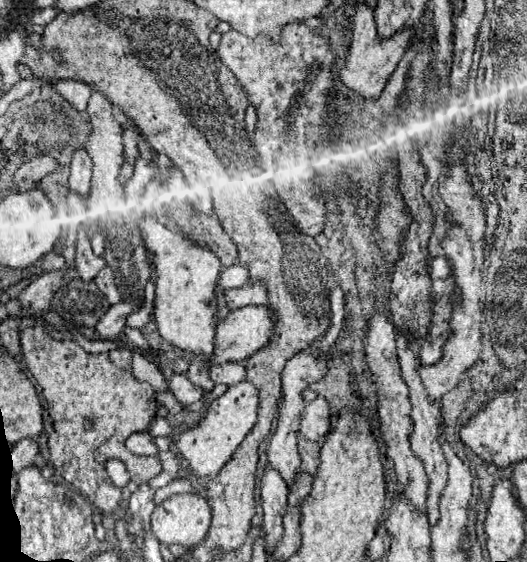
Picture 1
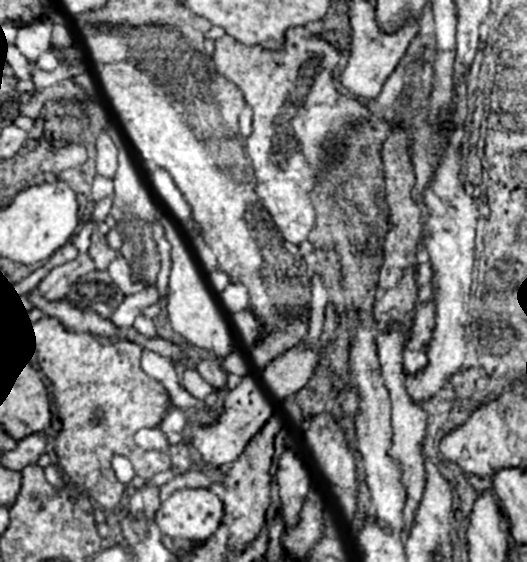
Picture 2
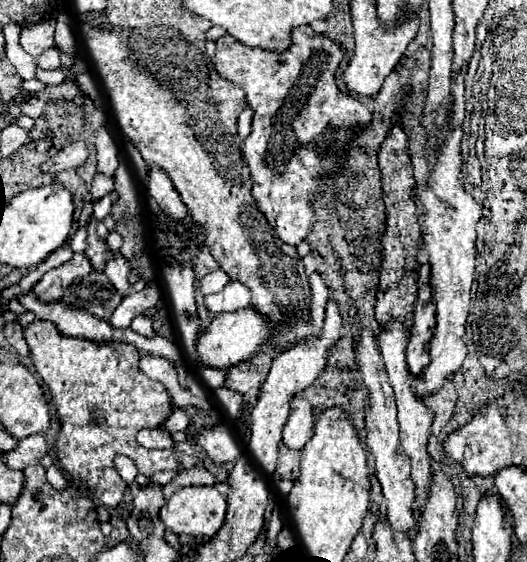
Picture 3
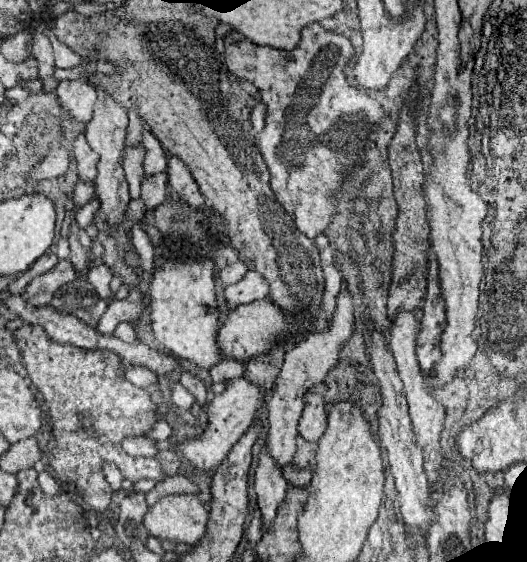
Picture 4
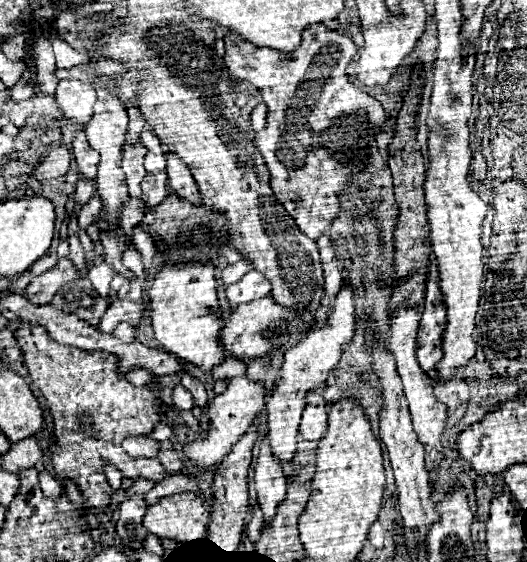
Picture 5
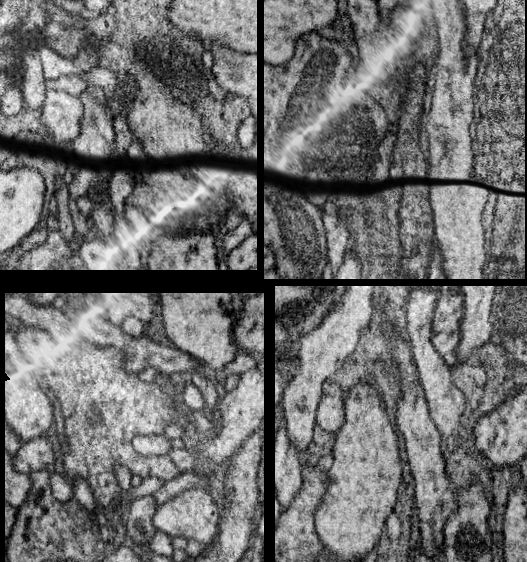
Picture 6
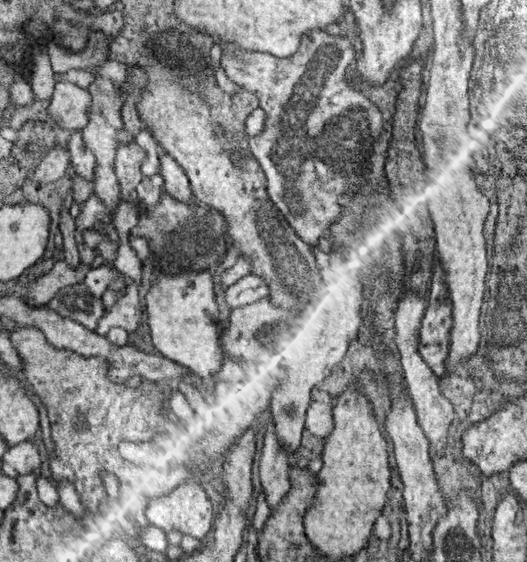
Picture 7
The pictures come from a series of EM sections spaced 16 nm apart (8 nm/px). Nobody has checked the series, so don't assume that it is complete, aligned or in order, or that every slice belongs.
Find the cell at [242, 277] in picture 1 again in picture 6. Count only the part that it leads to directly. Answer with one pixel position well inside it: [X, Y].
[234, 238]

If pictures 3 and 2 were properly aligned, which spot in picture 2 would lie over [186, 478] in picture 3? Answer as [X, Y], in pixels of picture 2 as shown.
[181, 480]

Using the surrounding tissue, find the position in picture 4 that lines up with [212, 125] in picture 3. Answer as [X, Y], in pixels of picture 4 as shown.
[225, 119]

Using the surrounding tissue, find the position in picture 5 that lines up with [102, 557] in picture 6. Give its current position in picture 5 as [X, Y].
[92, 556]

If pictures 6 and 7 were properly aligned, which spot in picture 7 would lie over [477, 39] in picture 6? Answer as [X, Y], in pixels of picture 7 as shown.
[472, 33]

